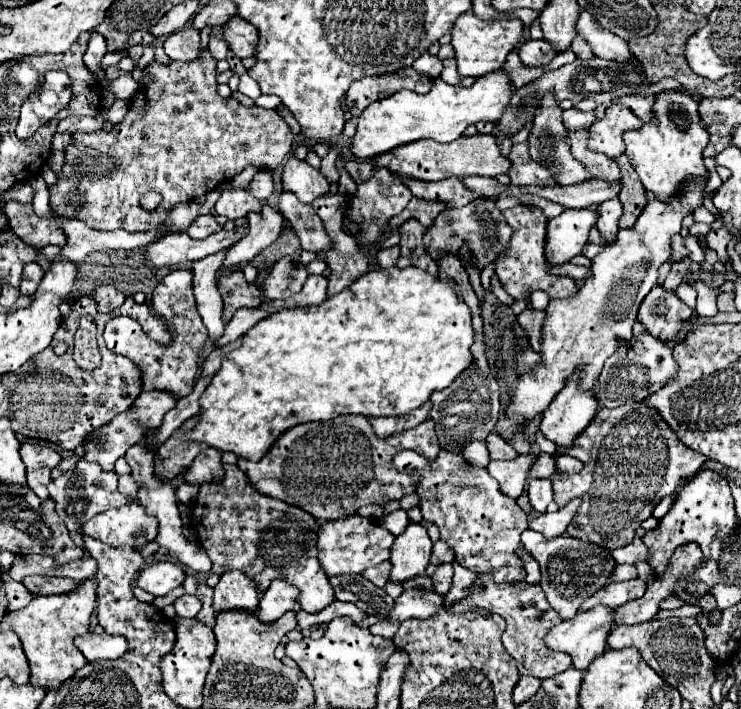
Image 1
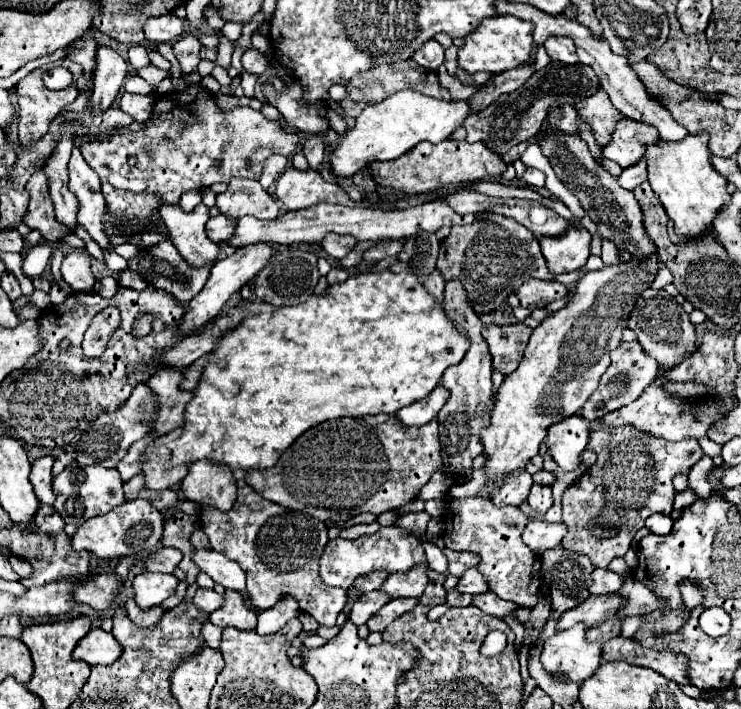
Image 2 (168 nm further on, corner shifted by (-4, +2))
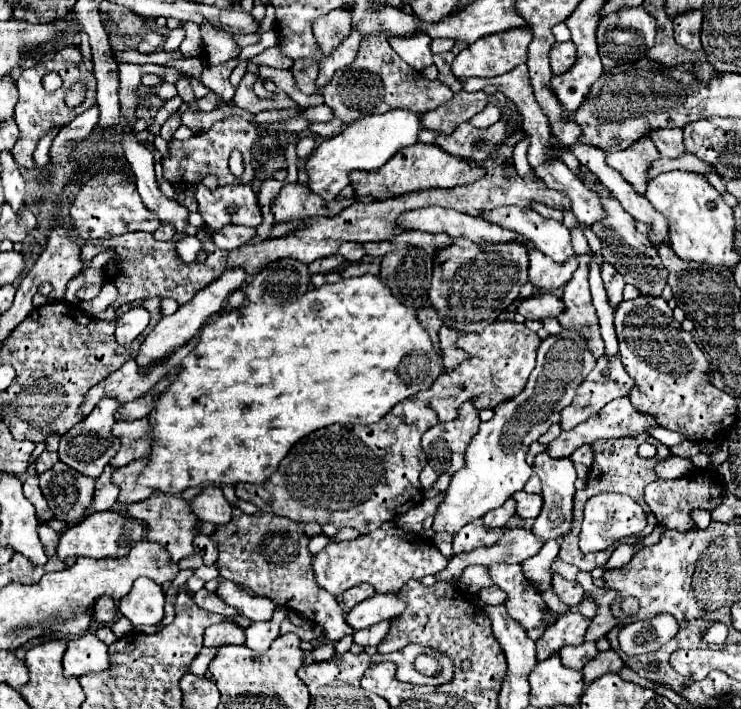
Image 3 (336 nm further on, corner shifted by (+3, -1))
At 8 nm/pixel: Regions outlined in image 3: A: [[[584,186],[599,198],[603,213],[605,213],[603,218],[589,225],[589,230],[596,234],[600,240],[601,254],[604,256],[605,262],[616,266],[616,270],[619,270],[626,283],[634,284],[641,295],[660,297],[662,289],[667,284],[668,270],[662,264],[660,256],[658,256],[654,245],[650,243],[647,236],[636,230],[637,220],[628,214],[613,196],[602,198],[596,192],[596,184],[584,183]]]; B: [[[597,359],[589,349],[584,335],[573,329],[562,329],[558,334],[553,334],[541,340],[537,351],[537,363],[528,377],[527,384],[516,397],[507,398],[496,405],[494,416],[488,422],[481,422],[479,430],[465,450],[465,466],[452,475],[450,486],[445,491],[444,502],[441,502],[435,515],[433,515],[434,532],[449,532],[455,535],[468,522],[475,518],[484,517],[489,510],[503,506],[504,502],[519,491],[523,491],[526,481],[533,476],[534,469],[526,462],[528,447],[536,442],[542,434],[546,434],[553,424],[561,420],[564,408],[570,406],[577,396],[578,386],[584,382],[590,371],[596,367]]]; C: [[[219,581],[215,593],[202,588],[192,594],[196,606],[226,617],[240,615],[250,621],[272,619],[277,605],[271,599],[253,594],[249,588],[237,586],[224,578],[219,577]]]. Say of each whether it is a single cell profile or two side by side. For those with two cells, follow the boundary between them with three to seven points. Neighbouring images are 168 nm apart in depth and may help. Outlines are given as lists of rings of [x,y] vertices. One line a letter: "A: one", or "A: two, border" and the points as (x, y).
A: one
B: one
C: two, border (215, 592), (227, 603), (237, 614)

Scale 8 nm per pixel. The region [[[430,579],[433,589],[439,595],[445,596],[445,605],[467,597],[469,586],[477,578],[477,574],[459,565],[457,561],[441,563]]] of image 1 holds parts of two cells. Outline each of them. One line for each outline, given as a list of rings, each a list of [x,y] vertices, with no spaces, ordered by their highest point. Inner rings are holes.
[[[452,561],[452,567],[454,575],[447,594],[445,595],[445,605],[467,597],[469,586],[471,586],[472,582],[477,578],[477,574],[459,565],[457,561]]]
[[[441,563],[437,565],[436,568],[435,573],[430,576],[433,589],[439,593],[439,595],[445,596],[454,575],[452,563]]]

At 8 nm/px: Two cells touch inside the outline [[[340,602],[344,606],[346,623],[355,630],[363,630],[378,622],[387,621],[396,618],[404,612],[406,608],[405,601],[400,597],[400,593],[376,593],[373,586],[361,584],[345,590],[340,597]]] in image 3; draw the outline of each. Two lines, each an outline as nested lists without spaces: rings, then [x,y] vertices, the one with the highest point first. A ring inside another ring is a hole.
[[[361,584],[345,590],[340,597],[340,602],[342,602],[344,610],[349,610],[356,607],[356,604],[359,604],[359,602],[371,598],[374,594],[377,593],[373,586]]]
[[[399,592],[377,593],[346,610],[345,619],[354,631],[363,630],[378,622],[396,618],[405,608],[405,601]]]

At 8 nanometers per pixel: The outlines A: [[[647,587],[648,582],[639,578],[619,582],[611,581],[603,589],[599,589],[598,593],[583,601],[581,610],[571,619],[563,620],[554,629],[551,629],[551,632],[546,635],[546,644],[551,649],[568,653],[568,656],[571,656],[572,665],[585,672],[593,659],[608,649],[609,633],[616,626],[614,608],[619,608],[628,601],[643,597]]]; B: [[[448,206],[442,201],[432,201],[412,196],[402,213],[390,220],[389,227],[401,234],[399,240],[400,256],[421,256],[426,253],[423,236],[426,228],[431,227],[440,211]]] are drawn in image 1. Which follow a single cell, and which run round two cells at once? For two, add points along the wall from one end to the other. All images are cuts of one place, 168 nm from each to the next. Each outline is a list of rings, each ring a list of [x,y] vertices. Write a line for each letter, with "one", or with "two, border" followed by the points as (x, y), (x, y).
A: two, border (613, 608), (606, 604), (598, 604), (581, 610)
B: two, border (426, 227), (418, 220), (409, 218), (396, 228)

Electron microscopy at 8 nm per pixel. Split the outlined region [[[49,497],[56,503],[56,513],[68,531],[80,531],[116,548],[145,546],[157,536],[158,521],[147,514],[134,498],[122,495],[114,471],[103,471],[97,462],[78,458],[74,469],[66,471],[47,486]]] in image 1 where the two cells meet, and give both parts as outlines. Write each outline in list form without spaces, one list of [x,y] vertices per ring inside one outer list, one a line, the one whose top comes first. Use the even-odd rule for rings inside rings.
[[[78,458],[74,469],[66,471],[58,479],[51,480],[47,490],[49,497],[56,503],[57,515],[69,532],[80,531],[80,528],[98,513],[135,502],[134,498],[119,492],[118,478],[114,471],[103,471],[97,462],[89,462],[83,458]]]
[[[135,501],[98,513],[80,532],[111,547],[135,548],[153,542],[158,533],[158,521]]]

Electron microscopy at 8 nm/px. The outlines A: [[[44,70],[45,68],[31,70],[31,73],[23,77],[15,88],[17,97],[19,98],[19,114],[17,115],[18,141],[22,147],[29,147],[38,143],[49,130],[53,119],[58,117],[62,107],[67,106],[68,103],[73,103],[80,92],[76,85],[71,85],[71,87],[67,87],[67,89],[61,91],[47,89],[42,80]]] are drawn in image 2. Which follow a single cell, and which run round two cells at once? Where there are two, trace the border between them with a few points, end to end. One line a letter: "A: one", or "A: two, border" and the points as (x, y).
A: one

